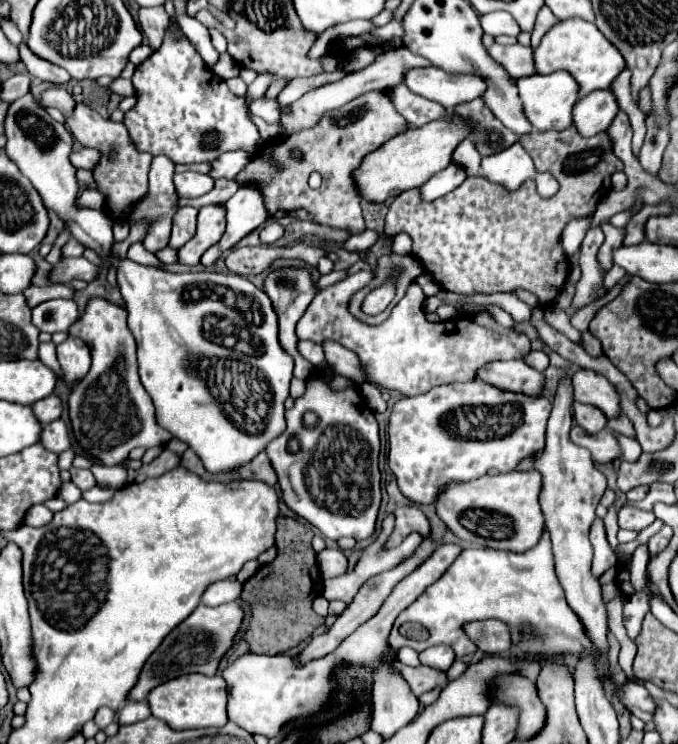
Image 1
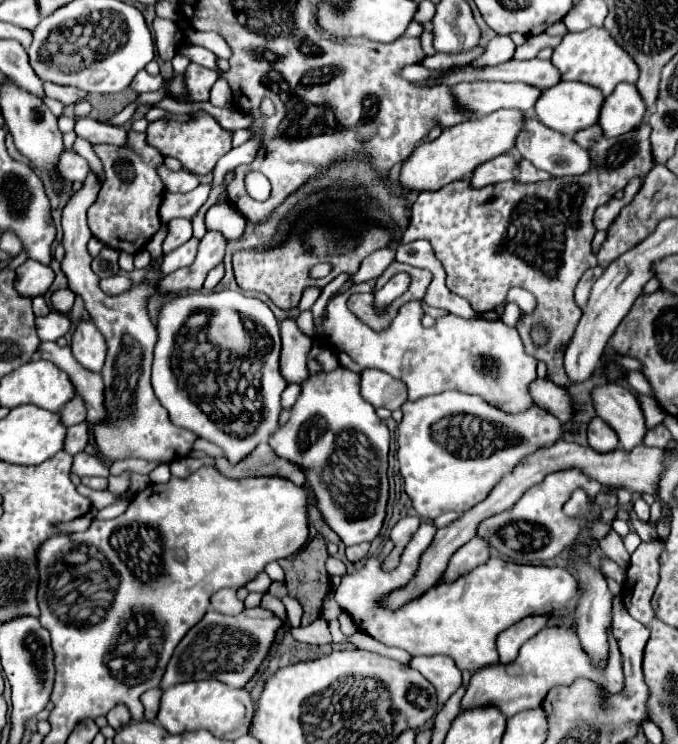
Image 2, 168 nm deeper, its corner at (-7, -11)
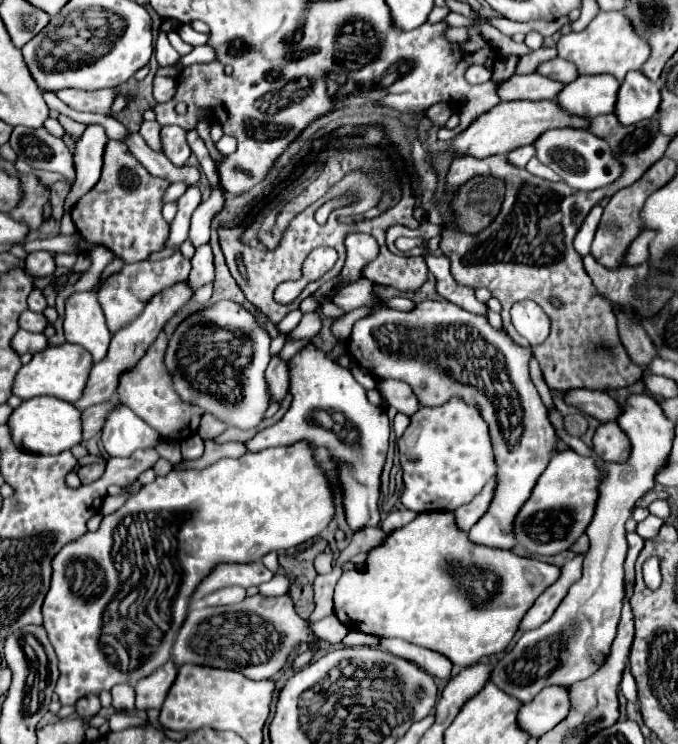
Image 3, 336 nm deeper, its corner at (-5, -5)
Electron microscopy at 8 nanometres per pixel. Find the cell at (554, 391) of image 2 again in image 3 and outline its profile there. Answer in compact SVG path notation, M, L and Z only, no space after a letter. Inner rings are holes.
M577 388L565 394L565 400L591 414L599 422L615 422L617 416L621 414L621 406L603 390L589 390L589 388Z

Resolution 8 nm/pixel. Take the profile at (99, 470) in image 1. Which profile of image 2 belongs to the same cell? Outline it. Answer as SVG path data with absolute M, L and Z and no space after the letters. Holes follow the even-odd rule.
M83 484L77 486L77 490L79 490L83 496L87 496L87 498L91 500L91 504L93 504L97 510L101 510L101 508L105 508L105 506L109 506L109 504L115 504L115 502L121 500L121 498L127 498L127 492L115 496L113 492L107 492L107 490L95 492L95 490L91 490L91 488L85 488Z

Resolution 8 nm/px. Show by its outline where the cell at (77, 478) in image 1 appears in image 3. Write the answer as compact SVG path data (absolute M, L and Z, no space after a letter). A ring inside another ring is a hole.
M105 460L97 462L97 464L89 464L89 466L81 466L79 468L79 478L81 478L81 484L89 484L89 482L95 482L103 476L105 472Z

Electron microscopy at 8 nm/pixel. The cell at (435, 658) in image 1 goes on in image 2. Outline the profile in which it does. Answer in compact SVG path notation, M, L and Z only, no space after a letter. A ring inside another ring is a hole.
M415 656L409 666L419 670L435 686L441 706L461 686L461 670L449 656Z

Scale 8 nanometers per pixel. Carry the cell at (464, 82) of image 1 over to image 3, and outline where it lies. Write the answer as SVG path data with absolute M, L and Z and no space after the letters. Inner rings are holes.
M541 74L511 76L499 86L501 100L555 100L565 88L563 82L545 78Z

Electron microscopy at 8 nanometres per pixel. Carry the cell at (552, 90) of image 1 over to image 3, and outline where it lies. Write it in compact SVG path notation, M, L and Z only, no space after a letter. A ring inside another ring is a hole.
M611 74L579 76L561 90L557 102L571 114L581 118L595 118L615 112L617 90L619 82Z

